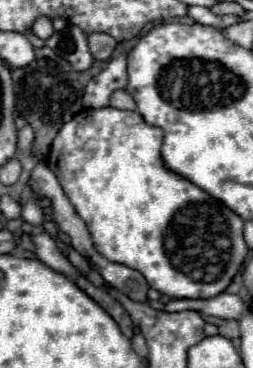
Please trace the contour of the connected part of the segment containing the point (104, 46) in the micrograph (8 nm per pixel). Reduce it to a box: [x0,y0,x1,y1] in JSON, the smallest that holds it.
[88,32,116,60]

